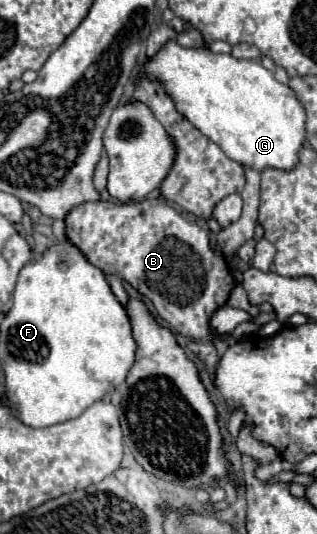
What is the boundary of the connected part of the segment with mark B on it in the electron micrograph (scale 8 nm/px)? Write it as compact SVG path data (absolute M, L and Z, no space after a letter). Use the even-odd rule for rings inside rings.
M143 199L137 203L115 203L115 201L93 201L77 205L67 217L67 239L87 257L89 263L99 267L103 273L115 273L129 281L141 295L149 297L157 313L181 335L195 335L197 341L215 341L217 335L209 321L213 313L223 307L229 293L237 285L231 267L225 257L217 255L209 245L209 235L197 225L183 219L163 199Z

